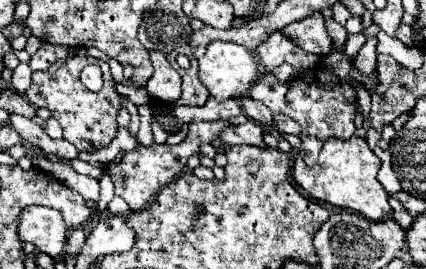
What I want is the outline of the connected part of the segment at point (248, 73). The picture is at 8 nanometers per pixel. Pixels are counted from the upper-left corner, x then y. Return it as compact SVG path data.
M212 42L206 48L206 54L200 58L200 70L198 70L200 82L208 88L210 96L216 100L228 100L228 98L240 98L240 94L248 94L252 88L252 82L258 78L258 64L244 46L230 44L230 42Z

